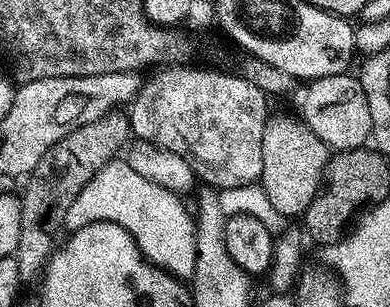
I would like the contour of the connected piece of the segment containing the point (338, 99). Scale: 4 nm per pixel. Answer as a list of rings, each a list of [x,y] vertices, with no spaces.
[[[345,72],[334,76],[322,76],[301,81],[290,95],[296,105],[295,113],[328,146],[329,151],[358,150],[369,141],[370,123],[368,105],[360,87],[359,77]]]

